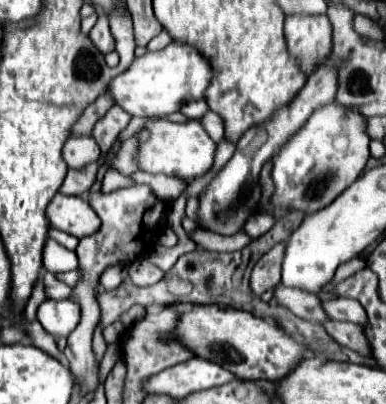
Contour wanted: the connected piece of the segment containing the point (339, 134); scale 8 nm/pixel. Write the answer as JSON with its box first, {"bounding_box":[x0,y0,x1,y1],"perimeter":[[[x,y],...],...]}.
{"bounding_box":[273,101,369,215],"perimeter":[[[337,101],[325,103],[313,111],[307,123],[289,137],[273,159],[273,201],[279,207],[299,209],[305,215],[327,207],[349,187],[363,171],[369,159],[367,117]]]}

